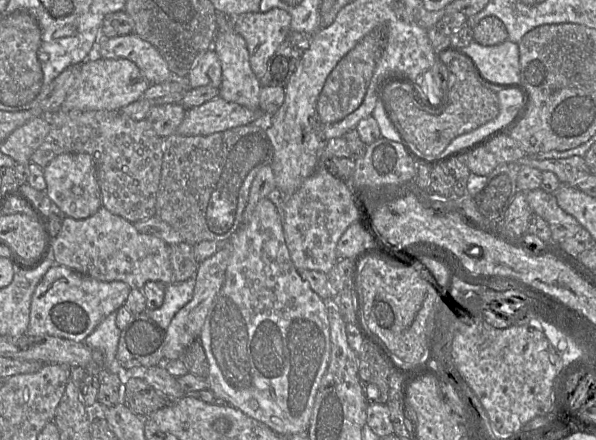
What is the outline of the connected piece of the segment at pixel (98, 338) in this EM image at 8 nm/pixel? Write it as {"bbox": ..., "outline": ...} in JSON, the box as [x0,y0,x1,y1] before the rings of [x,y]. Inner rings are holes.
{"bbox":[83,311,121,369],"outline":[[[117,311],[110,313],[83,341],[93,351],[101,352],[103,368],[118,369],[116,353],[121,330],[116,325]]]}

